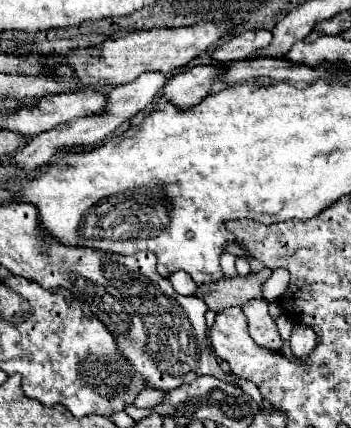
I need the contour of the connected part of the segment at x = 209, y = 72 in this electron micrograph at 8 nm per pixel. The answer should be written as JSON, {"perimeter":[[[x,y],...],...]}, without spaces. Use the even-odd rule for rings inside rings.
{"perimeter":[[[197,65],[191,69],[181,69],[165,83],[161,99],[173,103],[177,109],[189,109],[211,93],[213,75],[217,75],[215,65]]]}

